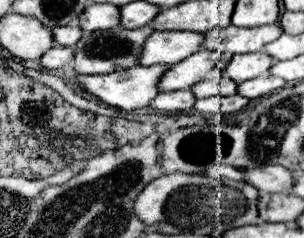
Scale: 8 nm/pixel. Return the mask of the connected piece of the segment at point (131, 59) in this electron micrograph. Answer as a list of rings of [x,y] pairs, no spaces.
[[[142,26],[136,30],[126,28],[110,28],[110,30],[98,30],[92,34],[84,34],[80,42],[76,44],[74,52],[74,70],[78,74],[108,74],[118,68],[132,68],[138,64],[138,56],[142,50],[142,44],[154,30],[150,26]]]

